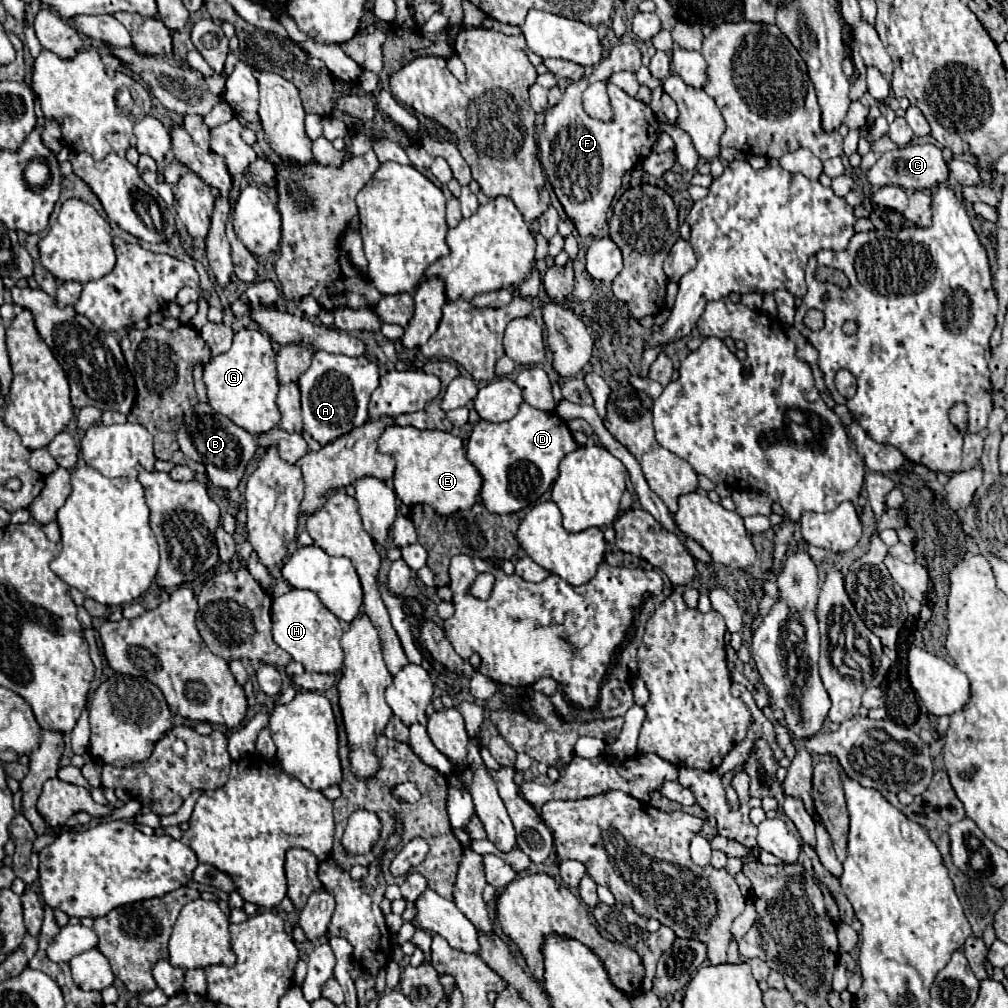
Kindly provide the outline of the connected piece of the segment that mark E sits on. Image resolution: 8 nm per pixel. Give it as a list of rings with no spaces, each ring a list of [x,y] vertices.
[[[387,426],[379,438],[379,452],[389,452],[395,462],[395,494],[407,504],[429,504],[441,516],[471,510],[477,502],[483,478],[467,460],[459,436],[441,430],[417,430],[413,426]]]

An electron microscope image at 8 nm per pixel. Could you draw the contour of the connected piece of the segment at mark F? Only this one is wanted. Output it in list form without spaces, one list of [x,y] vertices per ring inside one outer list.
[[[583,80],[573,82],[567,86],[561,102],[547,110],[545,128],[539,136],[539,160],[577,232],[581,236],[597,236],[607,226],[607,212],[615,192],[621,188],[623,174],[649,156],[659,124],[647,104],[631,98],[613,84],[609,84],[609,100],[615,112],[611,122],[591,118],[581,106],[581,94]]]

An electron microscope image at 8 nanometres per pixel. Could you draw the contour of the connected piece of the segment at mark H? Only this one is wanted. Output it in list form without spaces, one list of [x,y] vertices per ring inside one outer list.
[[[291,588],[289,592],[275,596],[271,604],[271,620],[277,646],[281,646],[295,662],[301,662],[307,672],[335,674],[343,666],[343,650],[339,646],[343,624],[311,590]]]

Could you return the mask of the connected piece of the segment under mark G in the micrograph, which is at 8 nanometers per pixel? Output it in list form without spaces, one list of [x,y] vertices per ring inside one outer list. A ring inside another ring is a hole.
[[[241,328],[239,332],[235,332],[233,346],[227,352],[211,358],[203,366],[203,380],[207,386],[209,406],[253,436],[267,432],[279,424],[281,412],[275,402],[279,390],[275,352],[271,348],[269,336],[263,336],[259,330]]]

